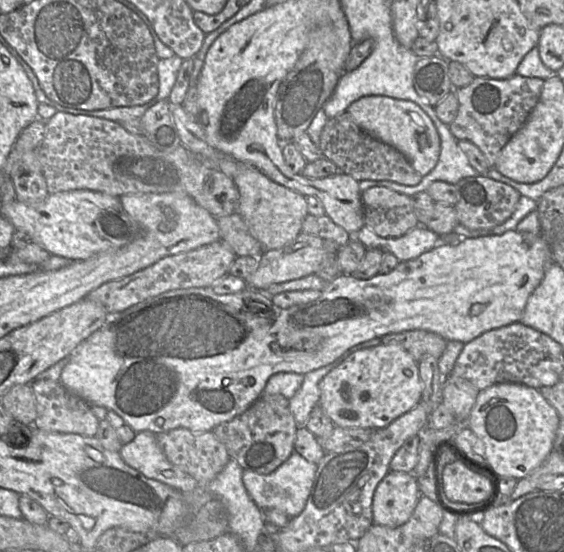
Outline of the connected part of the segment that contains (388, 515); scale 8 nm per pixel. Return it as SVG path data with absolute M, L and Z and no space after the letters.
M390 471L377 485L372 500L373 524L399 527L411 517L420 497L413 473Z

